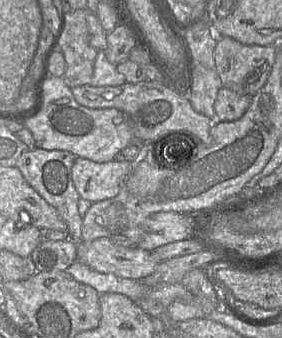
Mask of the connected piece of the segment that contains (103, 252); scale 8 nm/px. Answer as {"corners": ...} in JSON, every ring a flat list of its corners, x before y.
{"corners":[[107,237,77,244,77,260,101,273,129,279,143,279,160,263,151,251,138,246,124,247]]}

